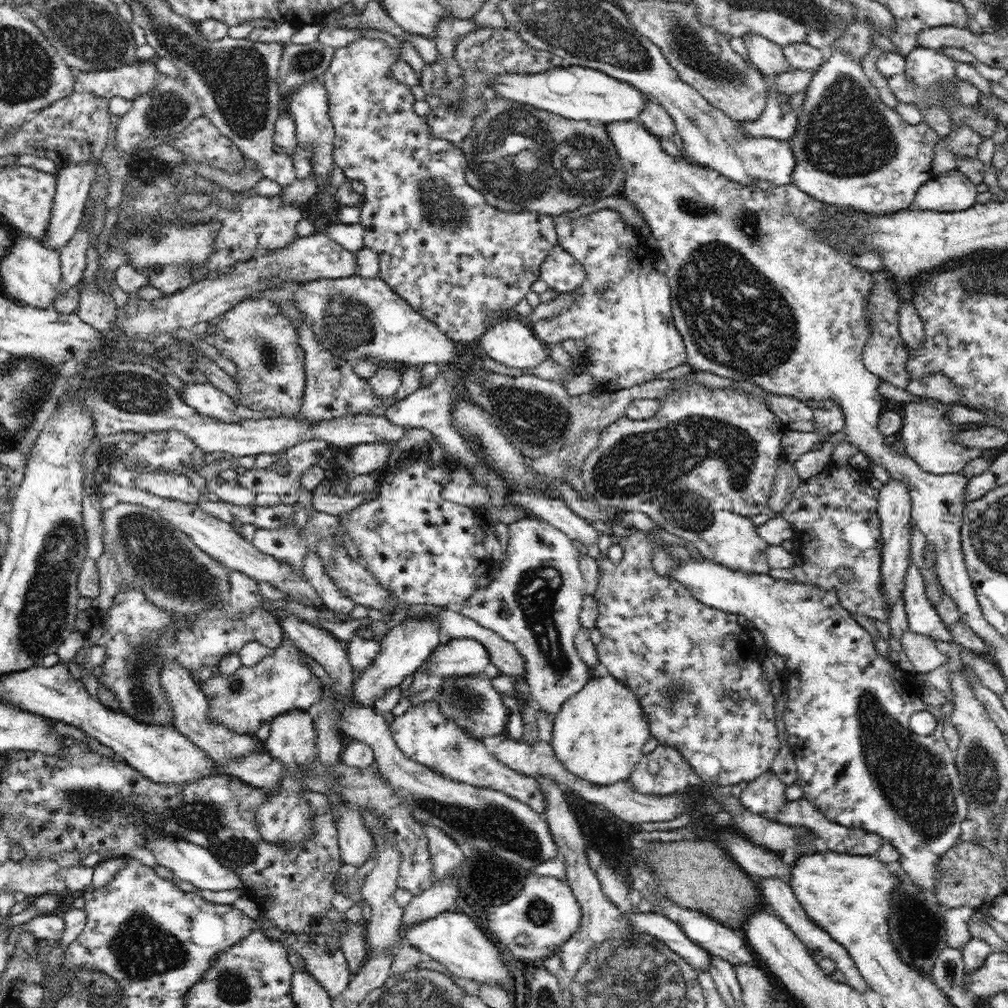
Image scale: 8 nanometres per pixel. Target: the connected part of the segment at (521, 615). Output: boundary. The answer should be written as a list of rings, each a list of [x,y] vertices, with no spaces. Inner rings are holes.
[[[529,515],[508,525],[509,539],[504,559],[500,563],[498,578],[491,580],[486,588],[478,588],[460,607],[461,613],[483,628],[494,630],[507,642],[512,642],[525,658],[525,680],[530,687],[536,706],[548,715],[558,714],[564,702],[589,681],[589,668],[580,658],[574,646],[581,628],[580,609],[583,606],[586,584],[580,572],[581,554],[574,541],[544,519]]]

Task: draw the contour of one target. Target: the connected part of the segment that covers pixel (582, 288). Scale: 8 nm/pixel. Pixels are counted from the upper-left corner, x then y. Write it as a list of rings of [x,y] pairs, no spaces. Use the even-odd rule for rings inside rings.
[[[611,208],[600,209],[574,220],[564,213],[567,212],[556,214],[555,218],[557,242],[583,264],[585,278],[584,282],[580,282],[580,286],[576,286],[576,290],[566,292],[574,297],[574,302],[566,312],[552,318],[536,320],[532,324],[537,337],[546,345],[558,344],[566,339],[584,341],[586,360],[590,362],[586,373],[592,374],[596,382],[612,382],[602,384],[604,391],[608,393],[656,379],[654,376],[664,370],[674,370],[678,366],[688,364],[684,339],[676,328],[671,313],[671,286],[667,276],[654,269],[658,257],[657,249],[645,244],[640,233],[624,223],[620,213]]]

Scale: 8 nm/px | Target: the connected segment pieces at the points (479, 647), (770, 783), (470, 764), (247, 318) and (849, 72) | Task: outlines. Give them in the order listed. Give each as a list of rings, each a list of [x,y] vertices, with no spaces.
[[[451,639],[447,644],[439,644],[420,668],[428,670],[430,676],[448,678],[460,674],[479,674],[490,664],[491,658],[487,648],[474,639]]]
[[[771,771],[762,772],[758,778],[742,784],[739,800],[752,814],[760,815],[779,823],[779,814],[787,805],[786,785]]]
[[[436,701],[422,702],[418,706],[409,705],[406,712],[402,716],[396,716],[389,725],[398,748],[408,758],[413,758],[416,762],[425,764],[452,780],[500,790],[527,804],[543,818],[547,818],[544,793],[539,789],[536,777],[516,772],[498,763],[498,759],[488,751],[482,739],[470,737],[466,729],[460,729],[460,725],[456,725],[456,721],[448,721],[448,717],[441,714]]]
[[[261,296],[246,299],[221,317],[216,330],[219,333],[210,343],[238,368],[234,379],[240,390],[239,404],[257,411],[272,410],[284,418],[296,416],[305,388],[304,349],[298,343],[296,327],[280,313],[278,305]]]
[[[833,49],[830,58],[815,72],[806,89],[798,128],[791,138],[792,147],[796,147],[796,159],[799,160],[792,173],[792,183],[806,194],[823,203],[839,206],[839,210],[851,208],[863,210],[864,214],[892,214],[913,206],[918,188],[932,178],[931,164],[936,161],[936,150],[940,150],[940,142],[945,142],[945,146],[949,146],[949,150],[959,160],[978,159],[982,135],[968,125],[952,124],[950,132],[940,139],[939,134],[926,121],[917,126],[904,122],[897,111],[882,102],[878,90],[862,71],[861,62],[851,54]]]

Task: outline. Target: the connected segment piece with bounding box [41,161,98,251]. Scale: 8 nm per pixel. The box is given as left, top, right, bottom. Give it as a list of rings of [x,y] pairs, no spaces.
[[[81,163],[66,166],[56,170],[57,185],[55,186],[55,197],[53,198],[53,207],[51,210],[50,226],[48,226],[47,237],[42,237],[41,241],[46,246],[51,246],[54,250],[61,251],[61,248],[78,232],[81,226],[84,208],[88,195],[95,180],[95,170],[98,163]]]

